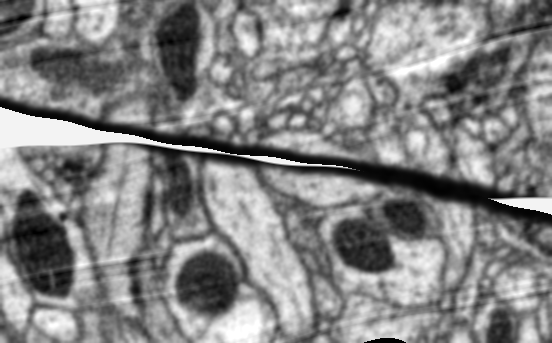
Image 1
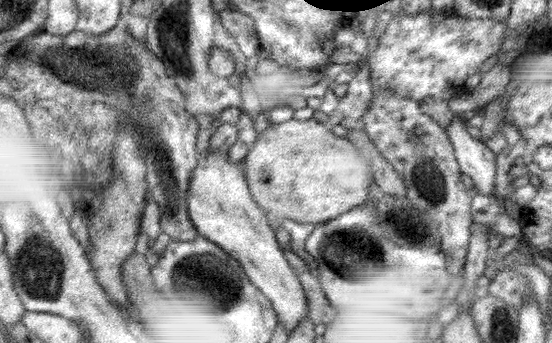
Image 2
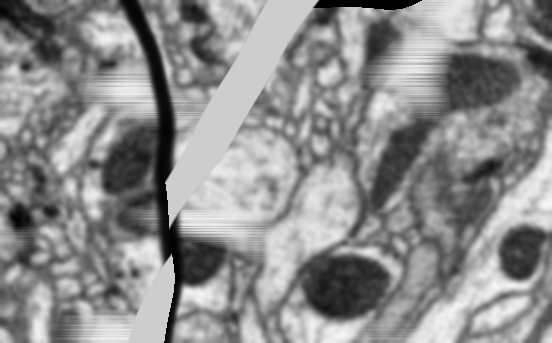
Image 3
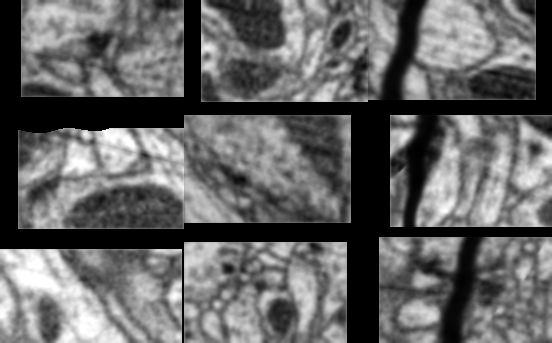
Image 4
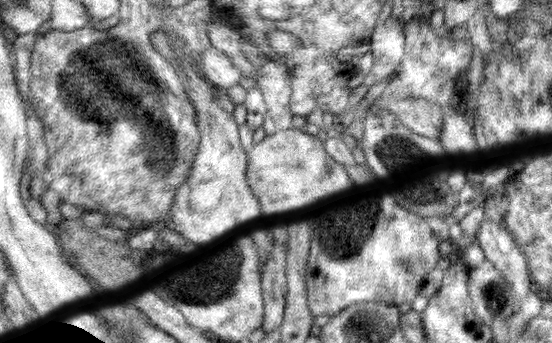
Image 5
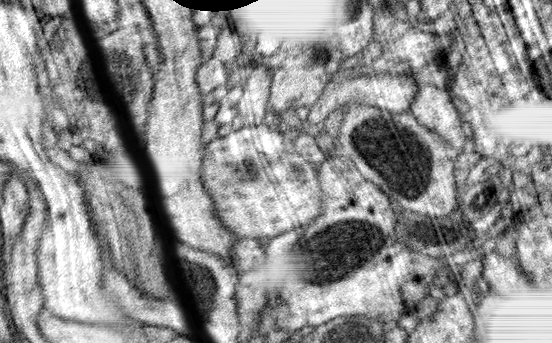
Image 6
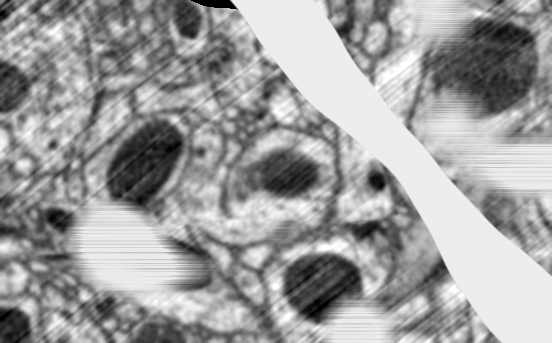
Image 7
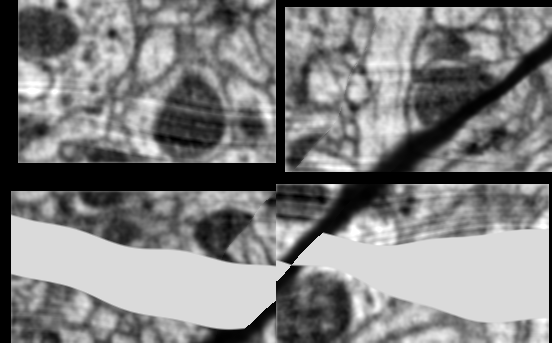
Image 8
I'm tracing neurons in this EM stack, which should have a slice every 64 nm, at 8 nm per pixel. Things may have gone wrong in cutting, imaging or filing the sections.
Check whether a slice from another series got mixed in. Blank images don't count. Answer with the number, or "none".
none

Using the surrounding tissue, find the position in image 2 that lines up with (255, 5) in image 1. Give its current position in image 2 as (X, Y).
(251, 4)

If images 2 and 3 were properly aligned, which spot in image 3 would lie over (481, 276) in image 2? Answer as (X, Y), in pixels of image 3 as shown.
(82, 278)

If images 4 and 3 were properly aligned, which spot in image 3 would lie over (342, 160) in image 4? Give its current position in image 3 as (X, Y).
(382, 164)

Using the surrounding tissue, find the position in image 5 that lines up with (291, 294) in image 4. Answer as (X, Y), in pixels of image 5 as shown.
(498, 276)

